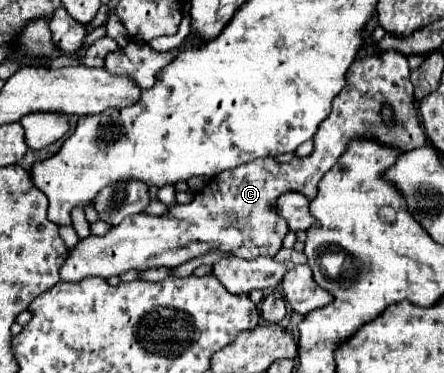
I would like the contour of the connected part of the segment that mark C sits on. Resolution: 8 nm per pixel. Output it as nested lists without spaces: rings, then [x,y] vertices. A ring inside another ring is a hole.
[[[383,52],[371,58],[355,60],[350,65],[347,86],[335,96],[333,116],[321,122],[321,128],[315,134],[315,150],[309,156],[293,158],[287,164],[281,164],[275,158],[257,158],[247,166],[239,166],[239,170],[225,170],[223,174],[217,174],[201,192],[195,194],[189,204],[177,204],[161,218],[135,214],[125,218],[105,236],[87,236],[69,250],[63,266],[59,268],[59,278],[61,282],[81,282],[91,276],[107,280],[111,276],[121,276],[131,268],[175,268],[209,250],[231,252],[247,260],[259,256],[273,258],[281,250],[287,234],[287,224],[279,220],[279,214],[273,210],[279,194],[301,192],[309,200],[315,198],[319,180],[337,164],[347,142],[357,136],[377,136],[379,142],[397,146],[401,150],[413,150],[425,144],[425,134],[419,126],[413,100],[413,84],[409,84],[409,66],[403,54]],[[347,102],[351,102],[351,106],[345,106]],[[381,104],[393,106],[397,118],[395,128],[387,128],[381,122]]]

